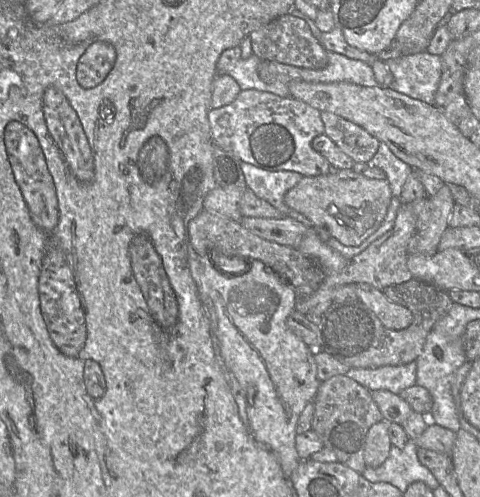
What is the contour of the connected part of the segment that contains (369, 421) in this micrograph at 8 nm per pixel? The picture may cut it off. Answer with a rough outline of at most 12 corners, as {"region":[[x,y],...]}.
{"region":[[346,374],[320,383],[312,429],[362,474],[371,391]]}

